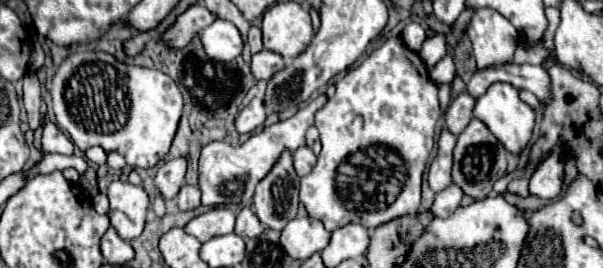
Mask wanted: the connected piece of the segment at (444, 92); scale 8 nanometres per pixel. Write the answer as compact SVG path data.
M436 83L438 85L438 97L440 97L440 109L442 115L446 113L448 105L450 105L450 85L448 83Z

